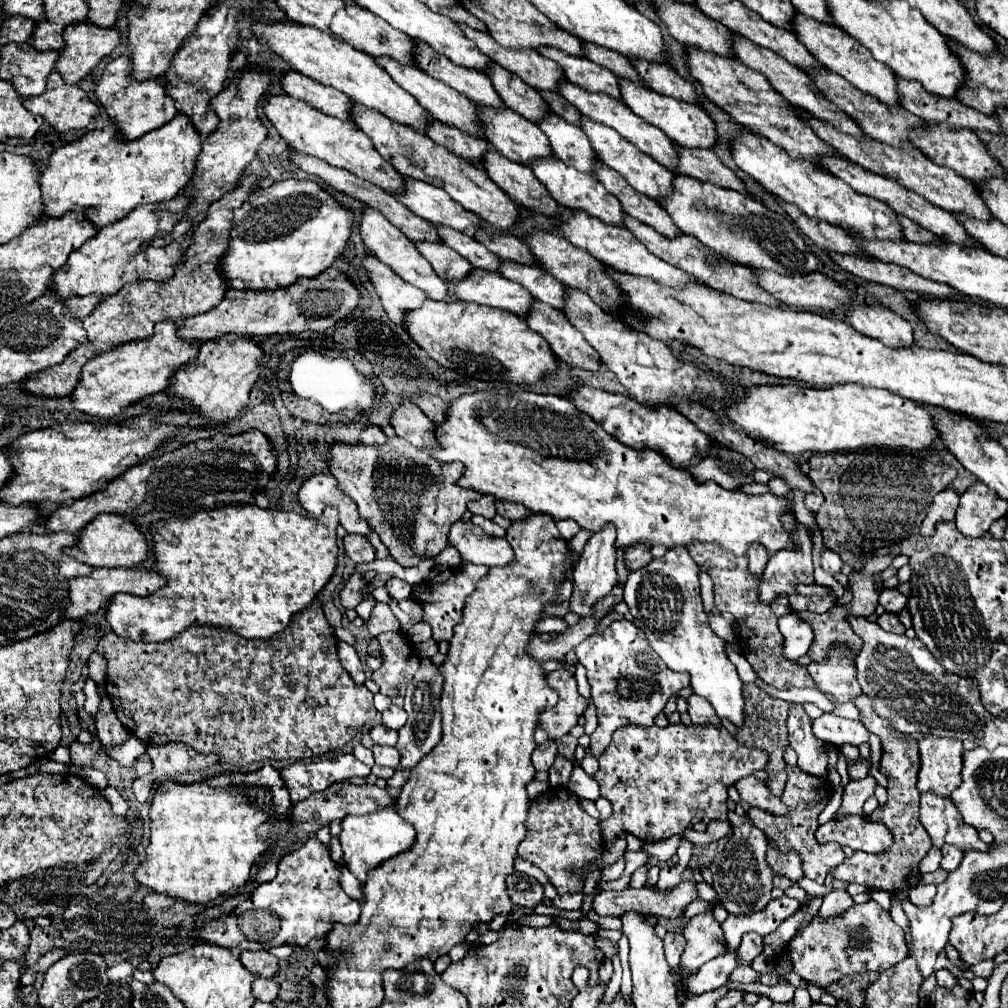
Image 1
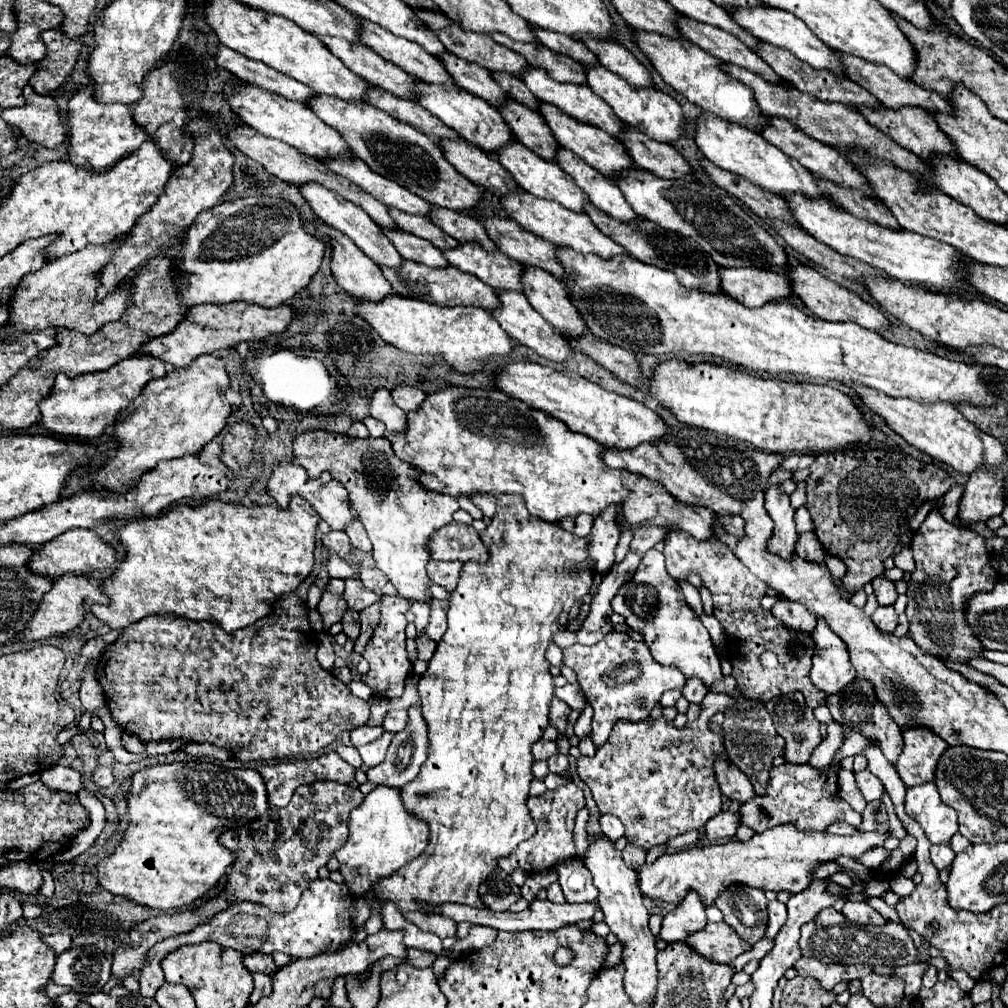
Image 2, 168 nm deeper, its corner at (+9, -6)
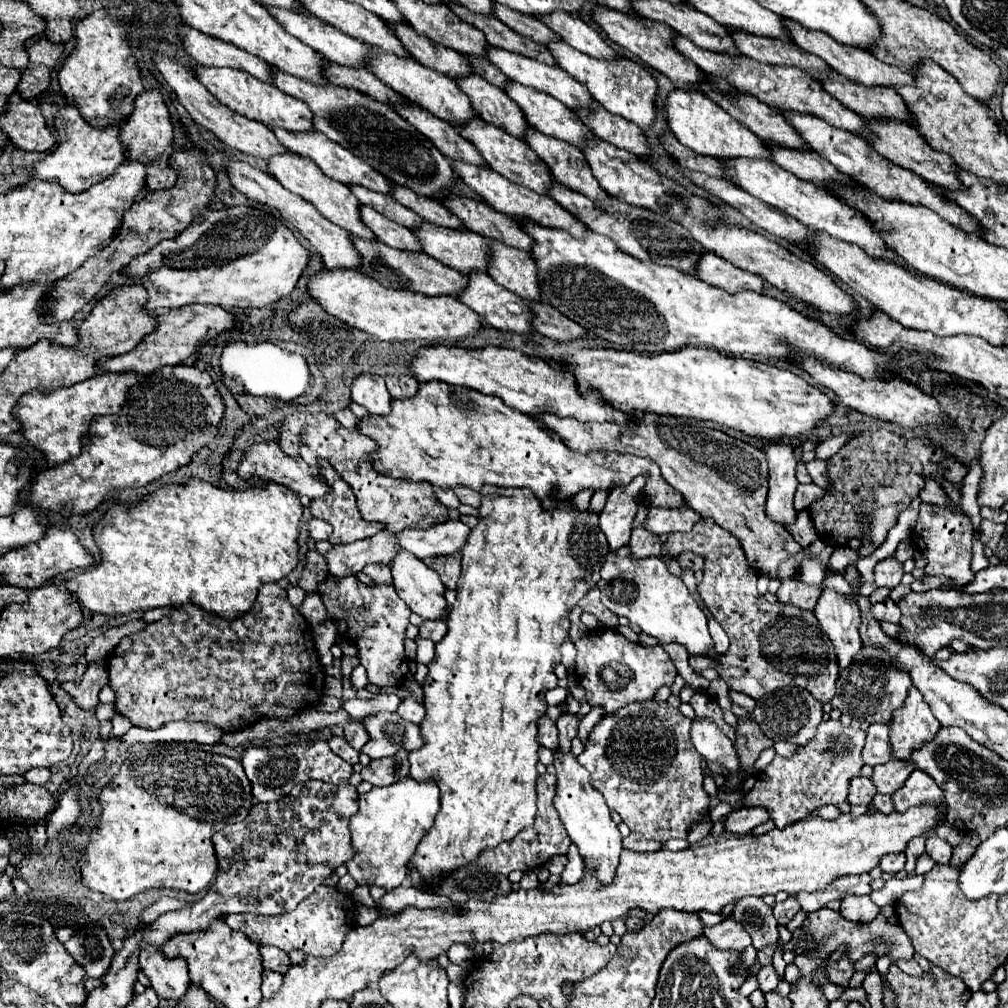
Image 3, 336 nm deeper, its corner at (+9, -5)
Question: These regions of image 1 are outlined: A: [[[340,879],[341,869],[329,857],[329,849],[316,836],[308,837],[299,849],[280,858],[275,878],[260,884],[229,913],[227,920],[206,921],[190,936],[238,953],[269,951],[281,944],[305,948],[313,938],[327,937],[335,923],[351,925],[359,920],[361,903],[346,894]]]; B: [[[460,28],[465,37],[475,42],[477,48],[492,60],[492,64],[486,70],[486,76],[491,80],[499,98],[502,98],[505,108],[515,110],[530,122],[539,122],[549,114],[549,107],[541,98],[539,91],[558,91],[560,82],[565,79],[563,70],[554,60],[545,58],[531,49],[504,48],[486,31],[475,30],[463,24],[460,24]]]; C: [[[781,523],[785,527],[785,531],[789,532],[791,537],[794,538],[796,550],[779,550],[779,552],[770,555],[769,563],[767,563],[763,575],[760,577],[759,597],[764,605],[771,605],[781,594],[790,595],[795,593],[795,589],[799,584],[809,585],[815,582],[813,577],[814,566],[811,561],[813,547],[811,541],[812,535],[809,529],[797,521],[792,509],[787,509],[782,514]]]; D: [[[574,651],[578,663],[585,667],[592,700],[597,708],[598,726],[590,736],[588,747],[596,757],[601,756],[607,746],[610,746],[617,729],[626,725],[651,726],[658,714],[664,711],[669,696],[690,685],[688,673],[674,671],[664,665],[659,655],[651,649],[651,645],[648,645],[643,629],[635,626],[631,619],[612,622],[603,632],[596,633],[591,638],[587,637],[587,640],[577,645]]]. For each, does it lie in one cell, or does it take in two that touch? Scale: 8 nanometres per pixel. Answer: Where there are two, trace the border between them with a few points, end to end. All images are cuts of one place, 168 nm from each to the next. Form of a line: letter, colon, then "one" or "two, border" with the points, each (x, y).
A: one
B: two, border (492, 62), (495, 61), (505, 69), (516, 74), (538, 91)
C: one
D: one

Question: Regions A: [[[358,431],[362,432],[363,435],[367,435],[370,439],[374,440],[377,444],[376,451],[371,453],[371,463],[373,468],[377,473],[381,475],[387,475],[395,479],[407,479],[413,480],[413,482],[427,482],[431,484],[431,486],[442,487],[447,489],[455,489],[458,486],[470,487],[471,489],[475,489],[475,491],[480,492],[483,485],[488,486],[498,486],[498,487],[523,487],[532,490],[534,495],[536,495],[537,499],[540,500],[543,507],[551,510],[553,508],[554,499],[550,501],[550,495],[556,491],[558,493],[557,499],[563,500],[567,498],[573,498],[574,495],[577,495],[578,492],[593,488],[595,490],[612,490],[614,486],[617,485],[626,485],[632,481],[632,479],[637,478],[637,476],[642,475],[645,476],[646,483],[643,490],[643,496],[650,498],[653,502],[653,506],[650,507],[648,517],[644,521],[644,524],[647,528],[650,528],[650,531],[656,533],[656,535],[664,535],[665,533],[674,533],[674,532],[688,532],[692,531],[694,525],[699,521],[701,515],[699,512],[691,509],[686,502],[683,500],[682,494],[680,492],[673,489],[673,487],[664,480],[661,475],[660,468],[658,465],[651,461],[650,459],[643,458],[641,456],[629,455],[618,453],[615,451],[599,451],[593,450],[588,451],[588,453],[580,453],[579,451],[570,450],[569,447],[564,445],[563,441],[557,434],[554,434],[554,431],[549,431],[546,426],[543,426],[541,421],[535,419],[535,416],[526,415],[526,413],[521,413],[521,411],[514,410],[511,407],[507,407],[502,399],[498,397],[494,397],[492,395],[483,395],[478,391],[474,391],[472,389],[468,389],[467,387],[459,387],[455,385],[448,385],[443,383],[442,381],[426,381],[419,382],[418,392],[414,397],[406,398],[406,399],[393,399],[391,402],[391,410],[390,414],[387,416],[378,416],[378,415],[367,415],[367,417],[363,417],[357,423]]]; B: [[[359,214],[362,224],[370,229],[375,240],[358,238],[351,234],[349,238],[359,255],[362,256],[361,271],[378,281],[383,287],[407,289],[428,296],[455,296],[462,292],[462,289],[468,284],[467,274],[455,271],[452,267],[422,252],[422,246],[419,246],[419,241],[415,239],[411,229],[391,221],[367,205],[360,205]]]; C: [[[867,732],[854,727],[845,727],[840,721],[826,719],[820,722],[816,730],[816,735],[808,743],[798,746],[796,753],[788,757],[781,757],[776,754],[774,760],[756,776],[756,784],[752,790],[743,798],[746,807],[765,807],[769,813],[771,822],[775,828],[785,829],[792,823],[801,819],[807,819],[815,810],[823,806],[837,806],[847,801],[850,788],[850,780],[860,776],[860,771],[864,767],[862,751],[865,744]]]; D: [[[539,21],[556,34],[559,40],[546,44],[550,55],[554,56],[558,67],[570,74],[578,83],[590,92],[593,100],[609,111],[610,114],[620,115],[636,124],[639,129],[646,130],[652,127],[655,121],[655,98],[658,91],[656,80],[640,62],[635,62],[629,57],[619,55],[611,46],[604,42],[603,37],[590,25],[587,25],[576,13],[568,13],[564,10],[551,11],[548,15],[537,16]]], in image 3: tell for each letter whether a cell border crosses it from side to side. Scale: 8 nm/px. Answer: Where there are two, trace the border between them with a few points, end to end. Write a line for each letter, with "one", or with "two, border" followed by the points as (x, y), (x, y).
A: two, border (683, 501), (676, 507), (653, 506)
B: two, border (375, 240), (381, 240), (389, 246), (403, 250), (419, 250), (421, 252)
C: one
D: two, border (559, 40), (561, 39), (574, 48), (596, 58), (610, 59), (620, 55)

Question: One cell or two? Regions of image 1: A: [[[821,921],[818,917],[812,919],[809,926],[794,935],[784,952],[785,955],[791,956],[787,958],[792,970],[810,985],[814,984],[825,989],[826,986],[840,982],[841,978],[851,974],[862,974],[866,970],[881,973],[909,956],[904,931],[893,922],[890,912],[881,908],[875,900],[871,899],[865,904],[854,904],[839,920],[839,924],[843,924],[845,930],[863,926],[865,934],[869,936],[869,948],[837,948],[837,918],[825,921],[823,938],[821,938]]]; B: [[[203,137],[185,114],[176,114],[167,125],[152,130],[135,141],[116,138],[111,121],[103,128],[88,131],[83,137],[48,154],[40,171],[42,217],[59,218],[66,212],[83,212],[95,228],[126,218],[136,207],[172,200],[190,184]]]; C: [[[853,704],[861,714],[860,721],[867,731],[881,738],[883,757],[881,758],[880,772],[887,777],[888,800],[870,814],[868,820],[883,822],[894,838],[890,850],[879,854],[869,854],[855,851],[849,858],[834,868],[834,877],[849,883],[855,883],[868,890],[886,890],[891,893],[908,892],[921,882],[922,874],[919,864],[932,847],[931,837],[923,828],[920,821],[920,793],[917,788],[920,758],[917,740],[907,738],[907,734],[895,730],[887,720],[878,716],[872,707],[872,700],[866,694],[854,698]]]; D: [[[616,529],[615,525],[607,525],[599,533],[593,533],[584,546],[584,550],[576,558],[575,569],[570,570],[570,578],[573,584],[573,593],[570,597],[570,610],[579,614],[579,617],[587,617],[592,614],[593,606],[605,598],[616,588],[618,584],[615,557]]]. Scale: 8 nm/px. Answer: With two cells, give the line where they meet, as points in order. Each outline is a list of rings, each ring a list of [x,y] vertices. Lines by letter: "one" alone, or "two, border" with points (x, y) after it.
A: one
B: one
C: one
D: one

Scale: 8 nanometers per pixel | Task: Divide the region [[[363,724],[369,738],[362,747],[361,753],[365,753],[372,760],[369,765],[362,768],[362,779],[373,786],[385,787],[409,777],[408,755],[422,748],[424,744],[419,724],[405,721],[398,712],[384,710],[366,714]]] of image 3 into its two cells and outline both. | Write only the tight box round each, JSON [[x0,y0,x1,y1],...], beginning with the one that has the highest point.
[[361,710,424,760],[361,750,409,787]]

